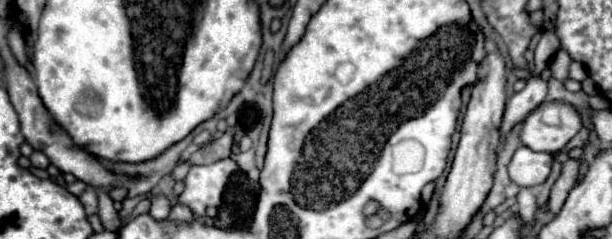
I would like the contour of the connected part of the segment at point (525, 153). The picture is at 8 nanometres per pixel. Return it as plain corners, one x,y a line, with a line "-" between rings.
519,147
509,163
509,177
519,187
533,187
541,185
551,173
553,155
551,153
537,153
529,147

